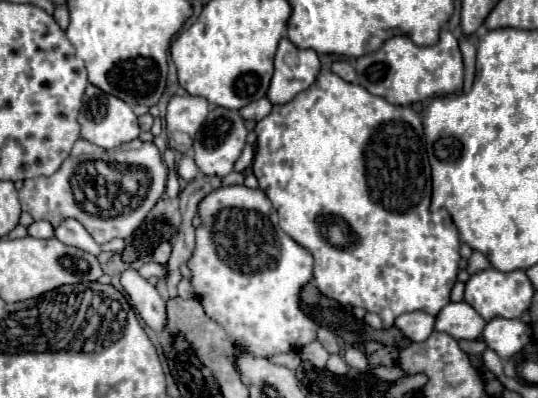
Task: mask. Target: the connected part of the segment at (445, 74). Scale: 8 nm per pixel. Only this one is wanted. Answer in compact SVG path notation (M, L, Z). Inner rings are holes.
M442 29L440 41L430 47L414 45L410 37L398 35L388 39L378 51L356 59L356 77L364 89L372 95L384 97L392 105L412 105L432 95L458 93L464 79L460 43L448 29Z

